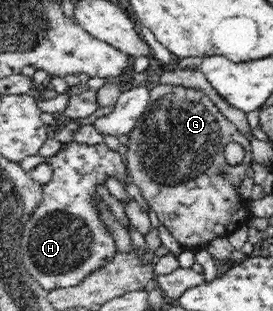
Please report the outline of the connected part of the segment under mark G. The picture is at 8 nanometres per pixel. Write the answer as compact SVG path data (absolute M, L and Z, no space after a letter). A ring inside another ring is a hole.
M159 83L151 86L150 98L148 110L128 134L125 157L128 174L140 188L148 206L157 213L159 222L184 249L193 252L205 250L210 240L228 237L251 218L249 202L243 201L236 191L253 161L249 139L200 90ZM229 142L237 142L244 148L244 159L240 164L231 166L225 161L223 151Z

